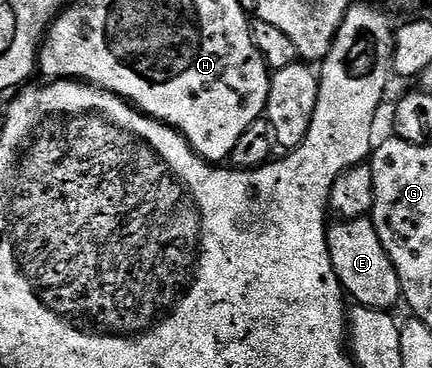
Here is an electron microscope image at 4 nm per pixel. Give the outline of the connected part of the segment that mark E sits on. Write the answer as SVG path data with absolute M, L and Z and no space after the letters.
M372 218L346 219L334 224L328 228L327 234L331 265L341 282L341 290L354 304L376 310L388 312L396 303L400 304L399 277L395 273L395 265L391 265L391 257L387 257L387 249L383 249L383 241L379 241L379 233L375 233Z

